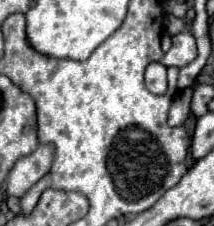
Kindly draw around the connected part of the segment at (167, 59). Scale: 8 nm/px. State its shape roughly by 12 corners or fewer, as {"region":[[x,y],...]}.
{"region":[[193,34],[173,36],[161,62],[183,68],[197,56]]}

